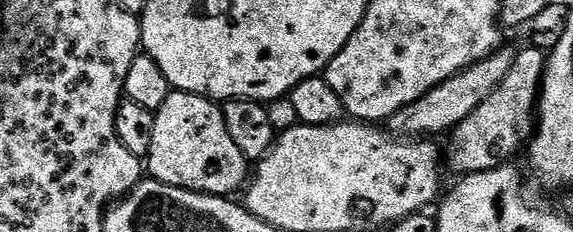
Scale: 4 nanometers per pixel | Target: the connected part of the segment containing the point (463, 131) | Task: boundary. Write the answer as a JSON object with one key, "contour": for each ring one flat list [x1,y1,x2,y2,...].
{"contour":[[522,46,517,51,515,61,511,65,511,73,503,77,499,89,467,117,459,126,454,127,447,147,447,167,458,171,458,176,474,175,480,171,490,171,508,164,517,150,522,150,527,136,530,134,529,122,534,122,535,112,539,107,541,80,545,77,546,52,537,47]]}

